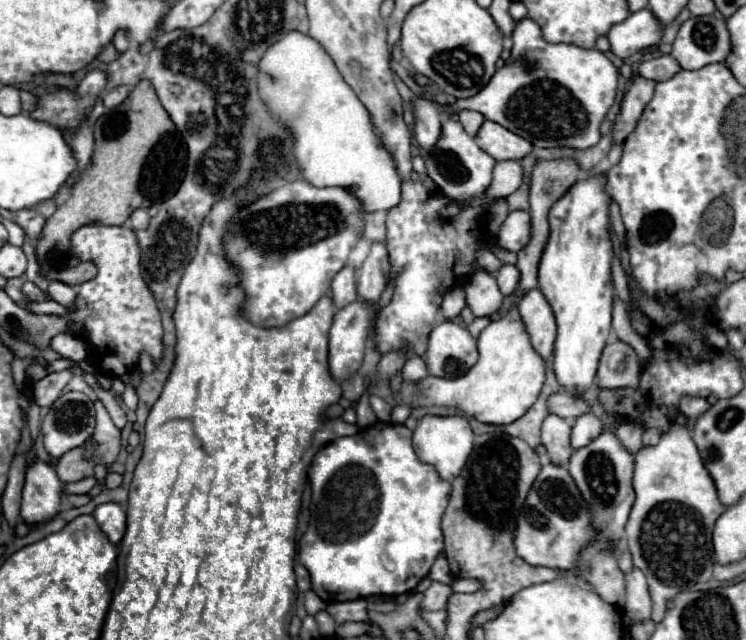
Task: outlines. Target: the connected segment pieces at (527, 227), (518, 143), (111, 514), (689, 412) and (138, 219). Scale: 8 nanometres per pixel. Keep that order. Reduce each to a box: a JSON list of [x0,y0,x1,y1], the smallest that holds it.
[[498,211,532,253],[474,121,532,161],[92,503,126,545],[680,395,710,417],[126,209,150,231]]

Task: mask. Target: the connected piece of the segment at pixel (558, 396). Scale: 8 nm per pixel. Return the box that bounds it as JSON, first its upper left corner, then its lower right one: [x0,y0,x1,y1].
[548,391,588,419]

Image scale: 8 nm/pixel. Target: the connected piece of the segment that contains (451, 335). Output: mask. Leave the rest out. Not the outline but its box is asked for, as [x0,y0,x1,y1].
[424,321,478,377]

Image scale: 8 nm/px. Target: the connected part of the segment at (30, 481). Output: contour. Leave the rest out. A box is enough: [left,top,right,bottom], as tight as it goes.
[20,457,64,523]

